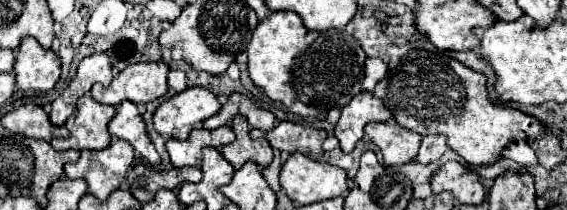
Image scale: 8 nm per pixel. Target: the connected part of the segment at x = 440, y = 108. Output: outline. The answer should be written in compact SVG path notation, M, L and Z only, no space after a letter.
M412 49L406 57L392 63L386 77L376 83L374 95L384 101L400 127L420 135L446 135L450 149L470 165L492 165L510 141L544 135L544 127L536 117L490 101L486 75L448 55L426 49Z

